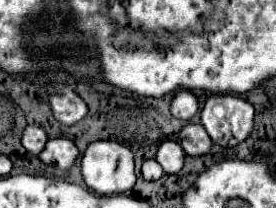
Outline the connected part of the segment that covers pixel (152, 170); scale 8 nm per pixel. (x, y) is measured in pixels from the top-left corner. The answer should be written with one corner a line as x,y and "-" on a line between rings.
146,160
142,164
142,176
144,176
144,180
160,180
162,174
164,174
164,170
162,170
162,166
156,160

